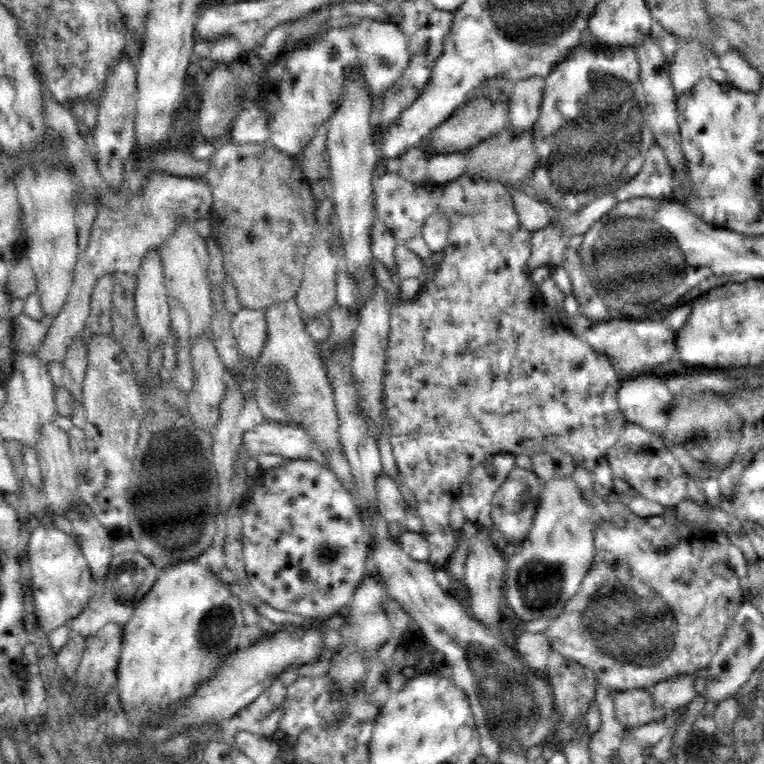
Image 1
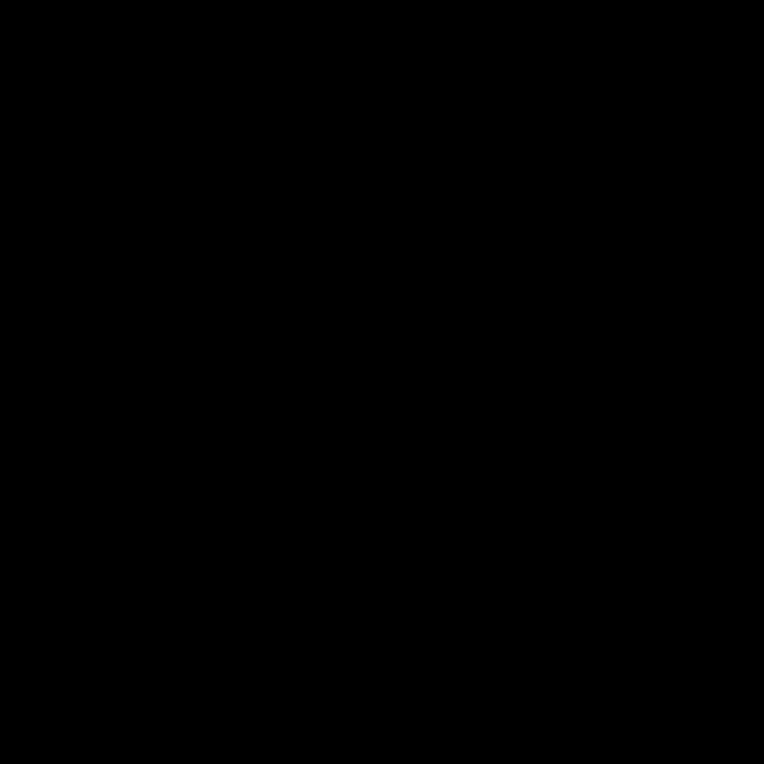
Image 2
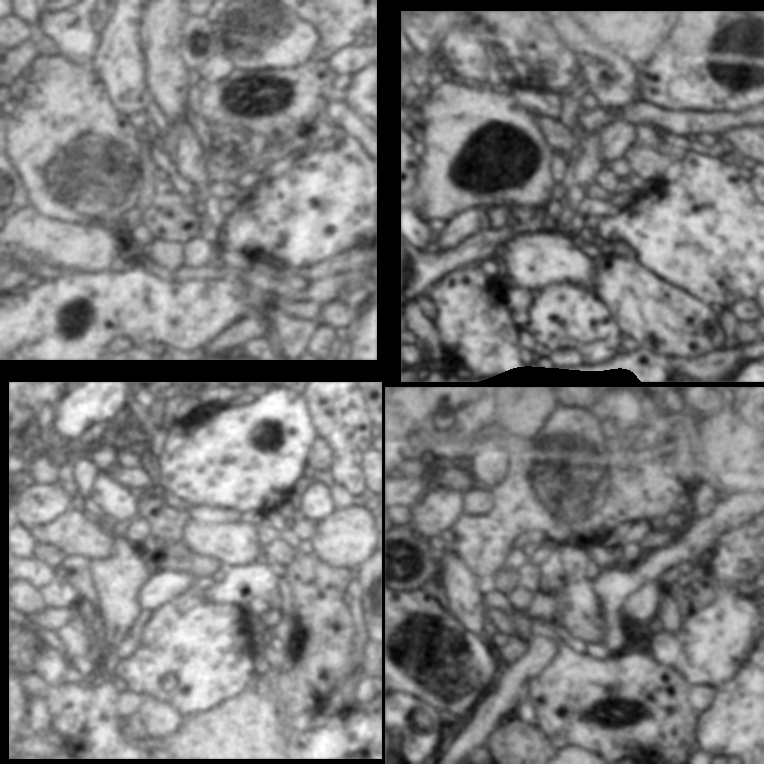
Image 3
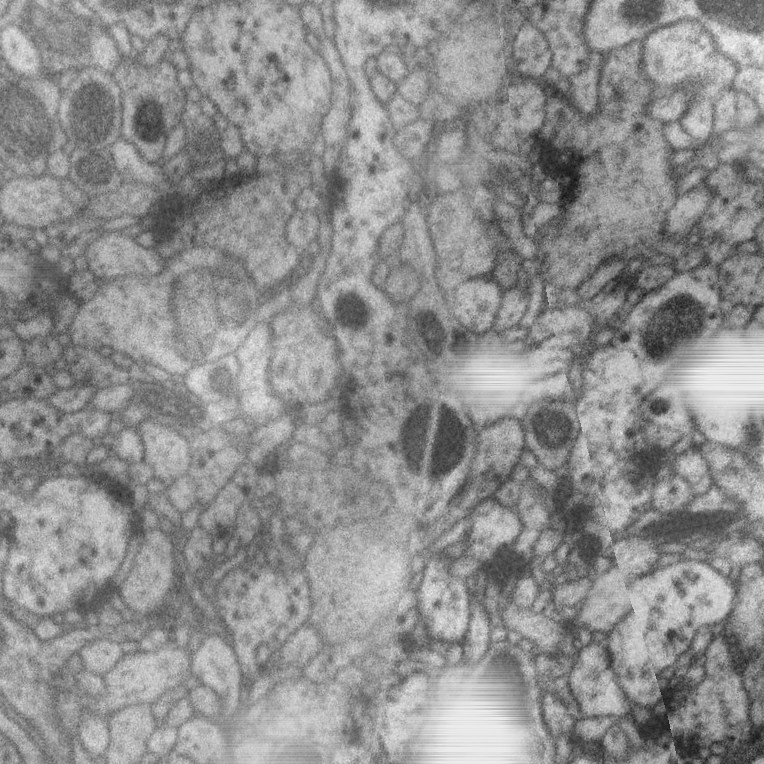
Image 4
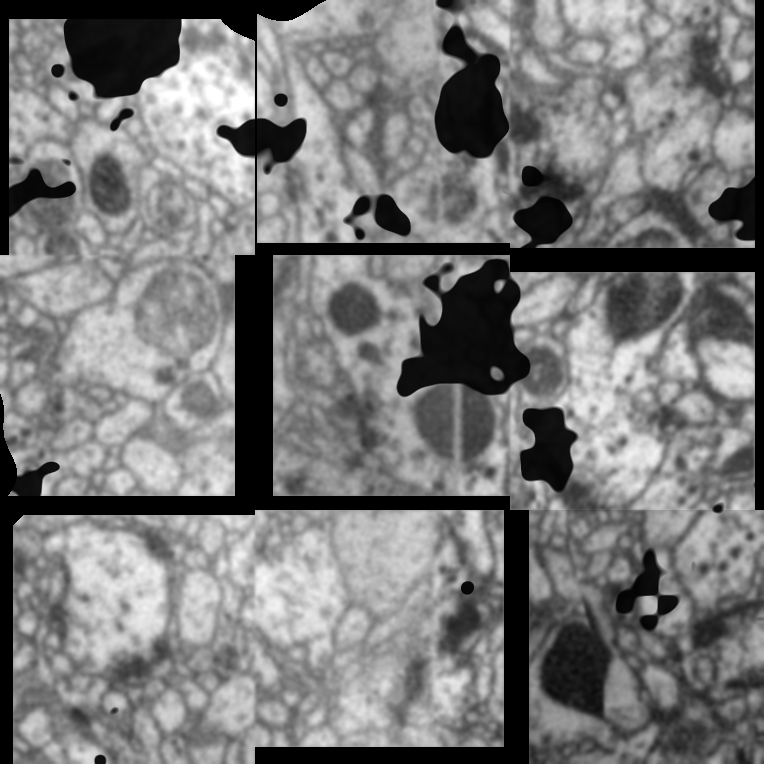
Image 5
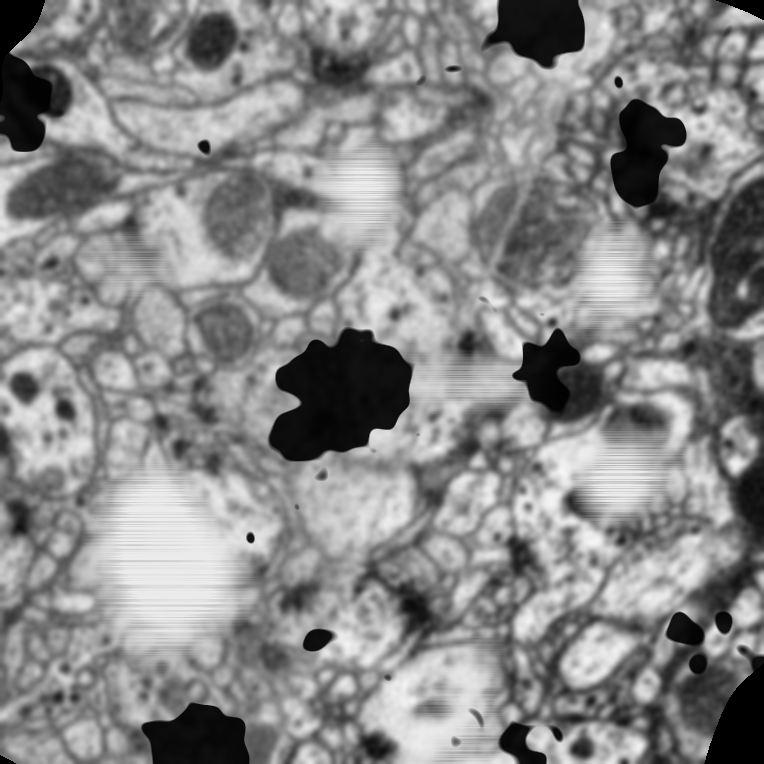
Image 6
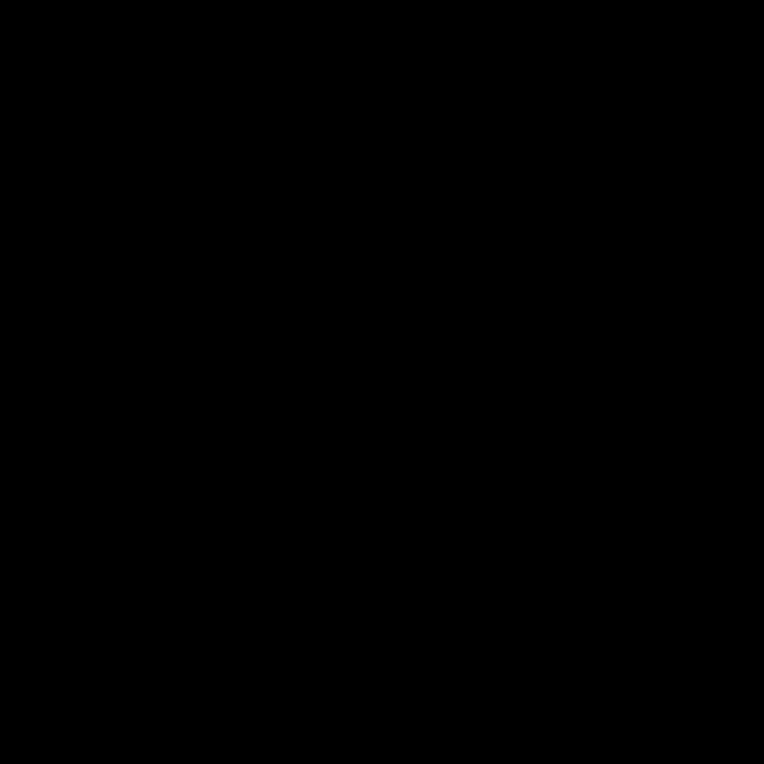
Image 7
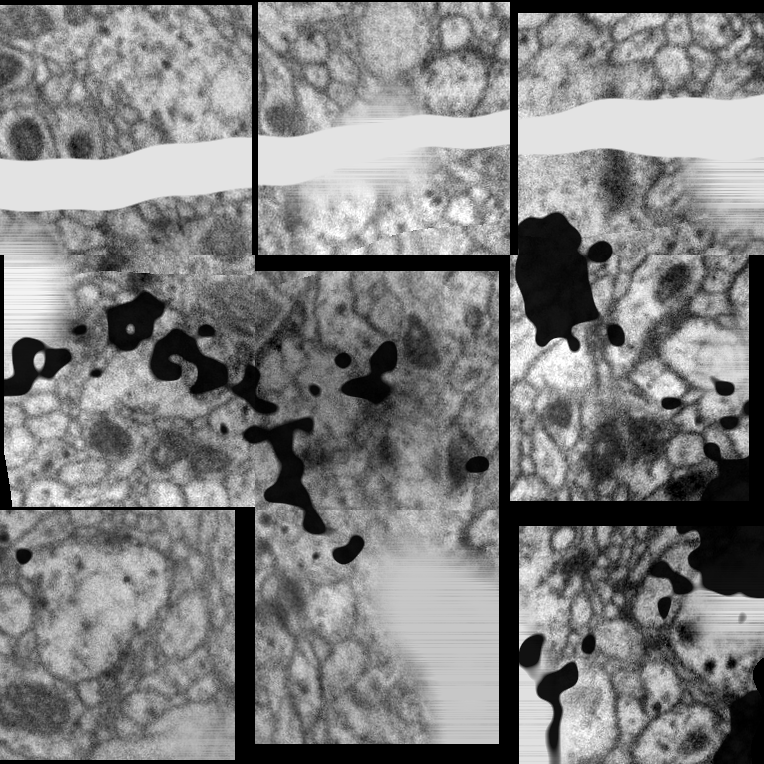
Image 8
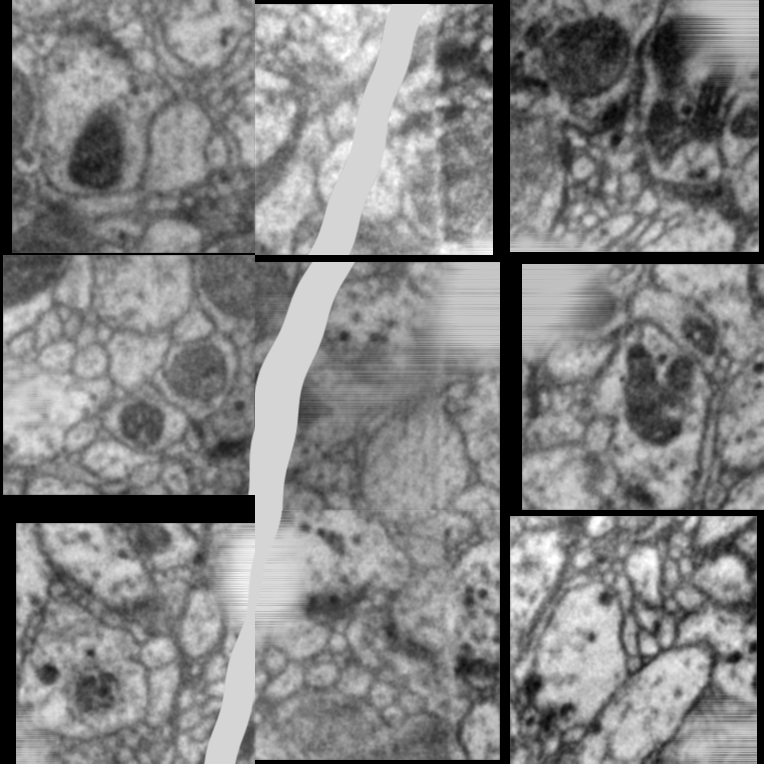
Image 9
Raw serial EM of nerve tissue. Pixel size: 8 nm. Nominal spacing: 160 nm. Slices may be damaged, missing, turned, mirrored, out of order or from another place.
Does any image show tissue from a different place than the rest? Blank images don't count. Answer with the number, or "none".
1

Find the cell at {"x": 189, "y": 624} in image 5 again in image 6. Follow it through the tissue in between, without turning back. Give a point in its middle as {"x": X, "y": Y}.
{"x": 128, "y": 437}

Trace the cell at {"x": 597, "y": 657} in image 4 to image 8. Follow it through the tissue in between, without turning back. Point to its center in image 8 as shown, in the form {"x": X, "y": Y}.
{"x": 663, "y": 691}

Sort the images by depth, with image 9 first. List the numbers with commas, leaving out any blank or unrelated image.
9, 6, 3, 5, 4, 8

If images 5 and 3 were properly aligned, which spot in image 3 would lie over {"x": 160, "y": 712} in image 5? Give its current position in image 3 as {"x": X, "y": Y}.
{"x": 107, "y": 492}

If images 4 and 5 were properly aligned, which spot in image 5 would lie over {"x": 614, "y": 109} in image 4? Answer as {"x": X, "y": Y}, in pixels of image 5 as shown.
{"x": 551, "y": 59}

